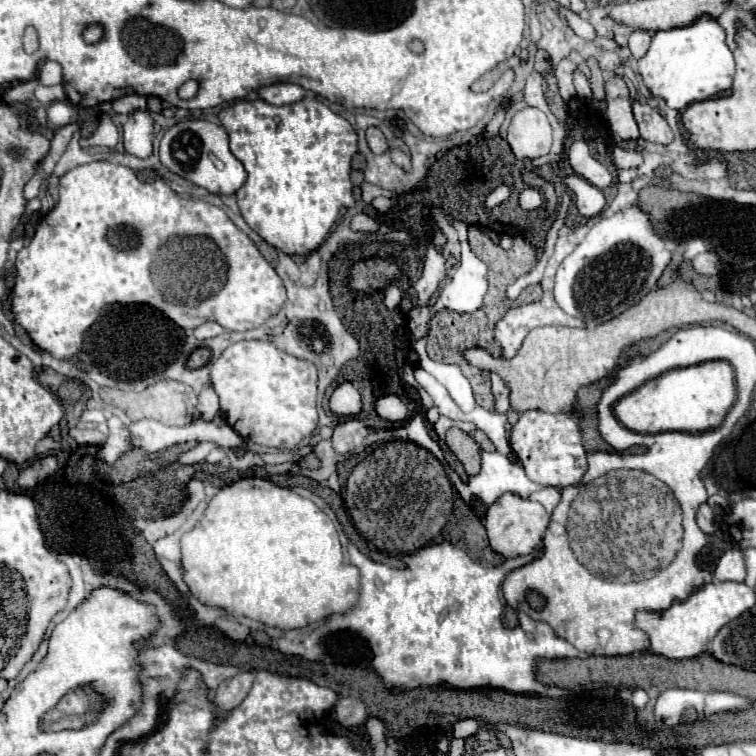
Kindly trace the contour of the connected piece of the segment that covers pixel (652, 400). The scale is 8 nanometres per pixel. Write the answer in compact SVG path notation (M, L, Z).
M716 360L664 372L662 376L648 380L646 384L624 396L614 410L618 420L634 432L656 434L680 430L696 434L718 428L726 412L734 404L734 396L736 396L734 370L728 362Z

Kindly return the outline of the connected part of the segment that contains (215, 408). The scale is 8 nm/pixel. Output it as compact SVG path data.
M206 386L206 388L202 390L202 394L198 396L198 404L196 404L196 408L198 408L202 420L214 420L216 414L220 412L218 396L216 396L216 392L214 392L210 386Z

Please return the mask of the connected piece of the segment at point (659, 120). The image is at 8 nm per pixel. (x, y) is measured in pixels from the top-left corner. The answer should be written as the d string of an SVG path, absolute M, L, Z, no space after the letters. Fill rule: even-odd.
M632 100L632 110L634 110L634 118L638 122L640 128L640 136L646 142L654 142L654 144L668 144L672 140L672 130L666 124L664 116L660 116L660 112L648 104L636 102Z

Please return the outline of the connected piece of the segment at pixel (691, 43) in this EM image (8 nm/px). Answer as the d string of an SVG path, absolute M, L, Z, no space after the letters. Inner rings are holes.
M710 16L698 18L692 26L656 32L650 50L638 60L638 72L654 96L666 100L674 110L692 102L708 100L732 86L734 56L724 42L724 30Z

